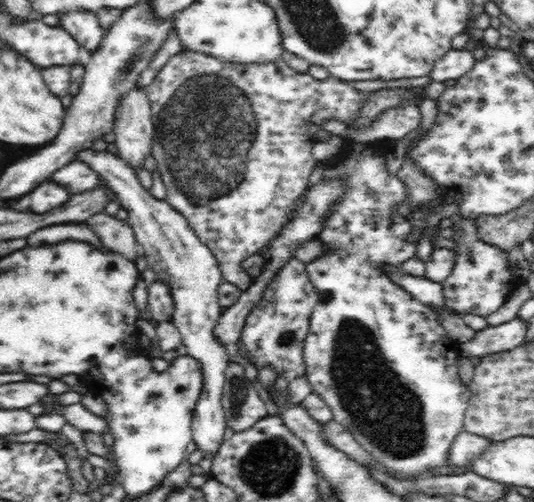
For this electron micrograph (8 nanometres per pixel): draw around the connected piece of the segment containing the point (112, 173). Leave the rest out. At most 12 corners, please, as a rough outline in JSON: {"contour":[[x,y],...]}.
{"contour":[[86,148],[169,288],[172,322],[200,362],[192,437],[214,459],[227,428],[230,363],[217,258],[184,215],[140,185],[118,154]]}

